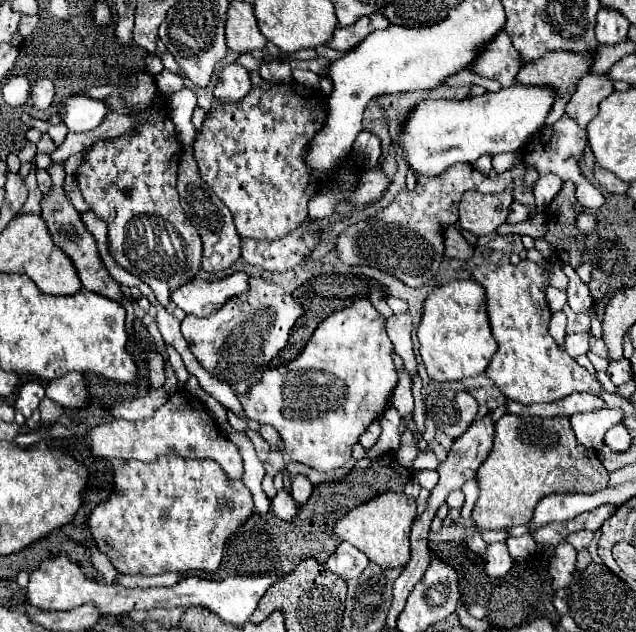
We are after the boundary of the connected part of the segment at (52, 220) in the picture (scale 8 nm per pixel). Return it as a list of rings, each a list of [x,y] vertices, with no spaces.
[[[42,204],[42,218],[44,218],[44,222],[50,228],[54,244],[60,246],[70,256],[70,260],[74,262],[74,266],[78,270],[78,276],[82,280],[82,286],[86,290],[90,290],[90,292],[96,292],[100,296],[106,296],[106,298],[122,304],[122,300],[124,300],[122,286],[108,274],[106,266],[102,264],[102,258],[98,254],[96,242],[94,242],[92,234],[80,222],[80,214],[76,212],[76,208],[72,204]]]

